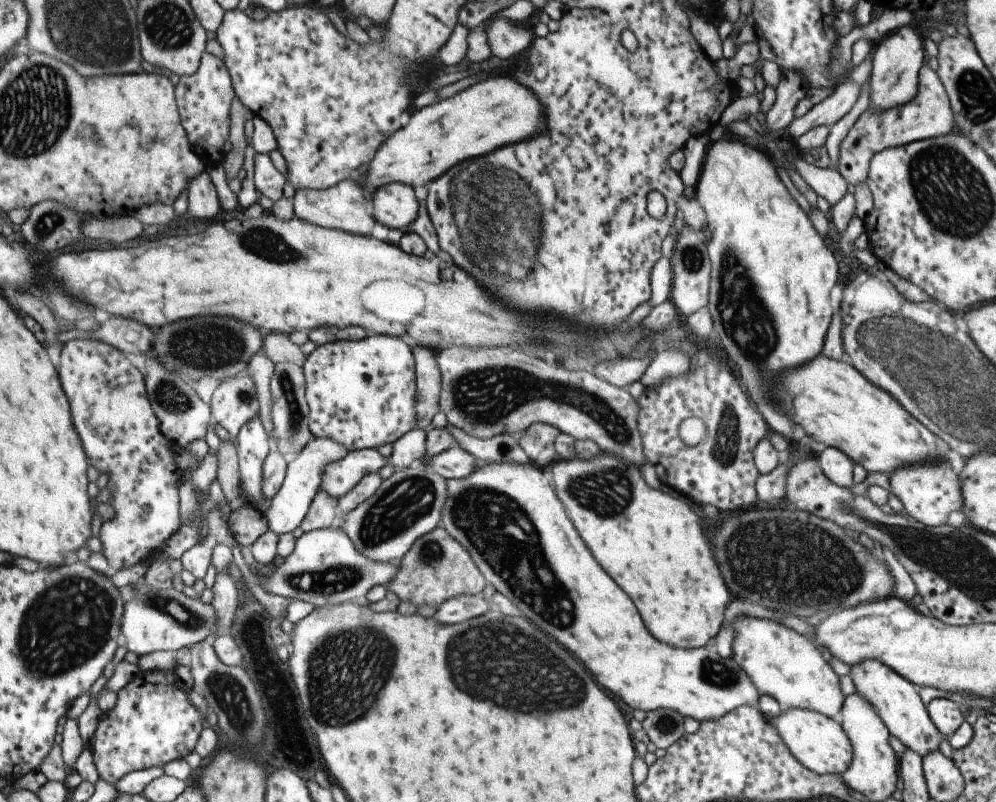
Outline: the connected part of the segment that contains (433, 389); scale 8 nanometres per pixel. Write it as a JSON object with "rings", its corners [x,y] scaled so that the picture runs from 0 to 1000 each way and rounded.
{"rings":[[[414,431],[416,451],[417,501],[416,534],[429,535],[433,521],[440,514],[442,464],[438,455],[437,439],[433,435]]]}

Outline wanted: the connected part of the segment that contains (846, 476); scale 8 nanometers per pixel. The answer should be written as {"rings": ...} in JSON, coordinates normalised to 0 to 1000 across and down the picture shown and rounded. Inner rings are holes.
{"rings":[[[836,557],[828,559],[820,570],[821,579],[827,592],[840,606],[854,606],[855,574],[843,561]]]}

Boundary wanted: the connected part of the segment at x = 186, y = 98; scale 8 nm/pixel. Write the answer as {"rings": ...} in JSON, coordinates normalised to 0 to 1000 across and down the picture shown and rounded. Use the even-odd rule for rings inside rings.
{"rings":[[[205,64],[197,89],[190,95],[181,95],[175,107],[175,123],[180,150],[195,191],[202,202],[221,204],[225,195],[225,180],[229,175],[230,136],[235,122],[231,95],[225,77]]]}

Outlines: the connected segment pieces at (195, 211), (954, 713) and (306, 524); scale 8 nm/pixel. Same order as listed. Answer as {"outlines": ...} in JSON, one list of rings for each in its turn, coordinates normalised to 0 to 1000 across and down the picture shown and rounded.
{"outlines":[[[[200,213],[192,224],[188,241],[187,269],[210,274],[221,259],[216,233],[208,213]]],[[[951,870],[935,872],[930,879],[930,887],[937,905],[951,919],[955,918],[967,900],[967,885],[963,878]]],[[[319,610],[299,658],[307,665],[330,657],[336,653],[338,642],[337,621],[326,610]]]]}

